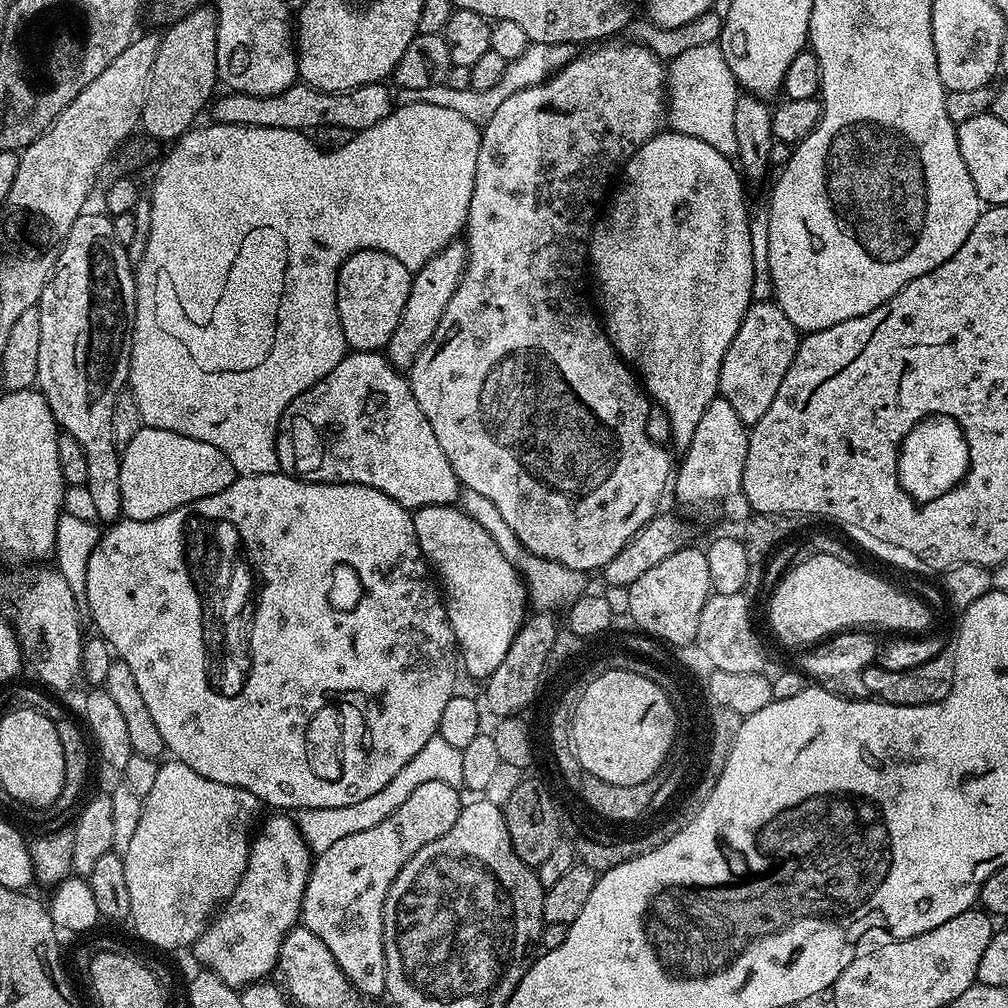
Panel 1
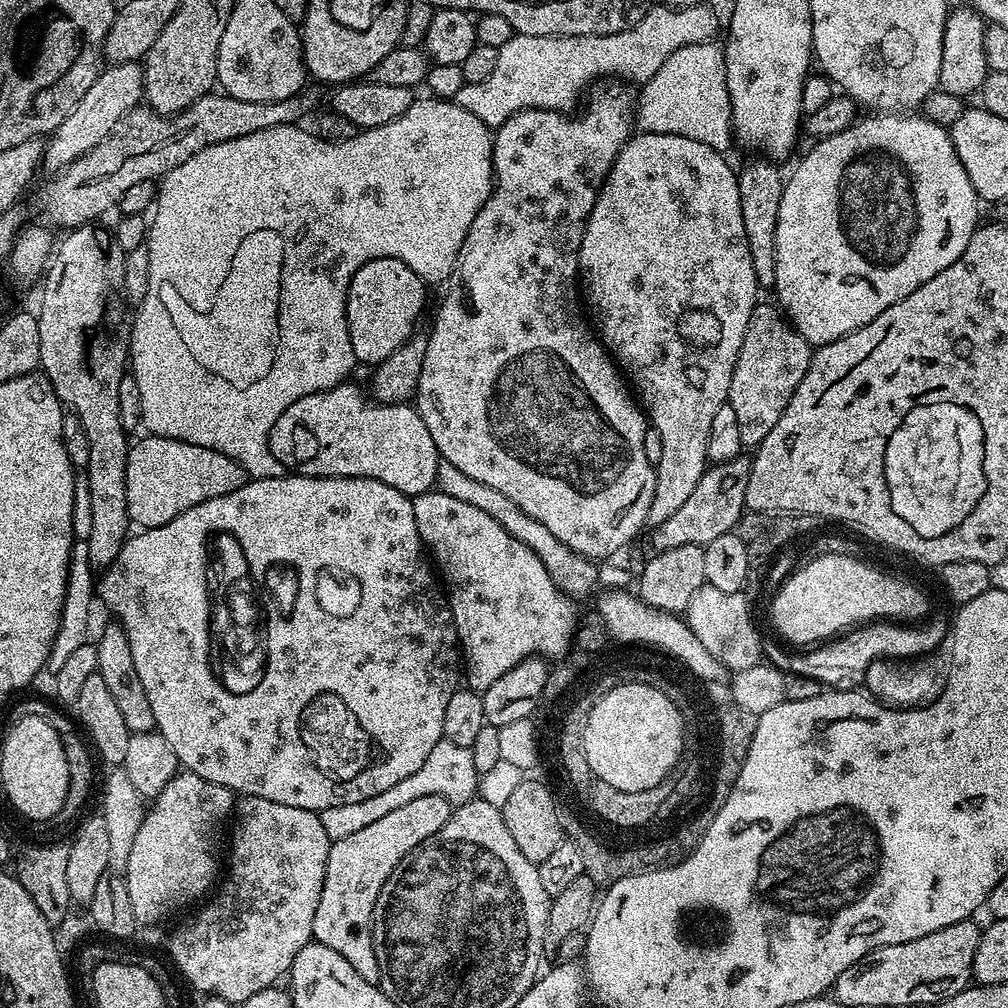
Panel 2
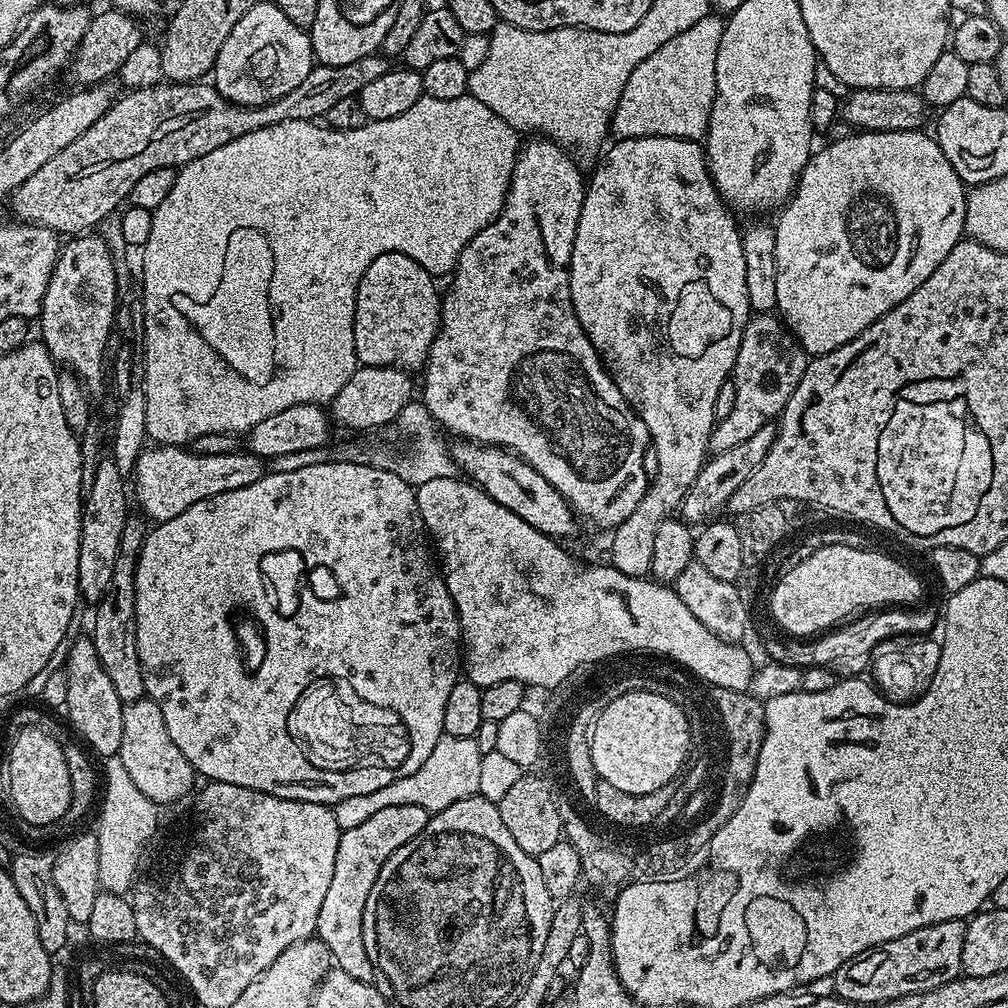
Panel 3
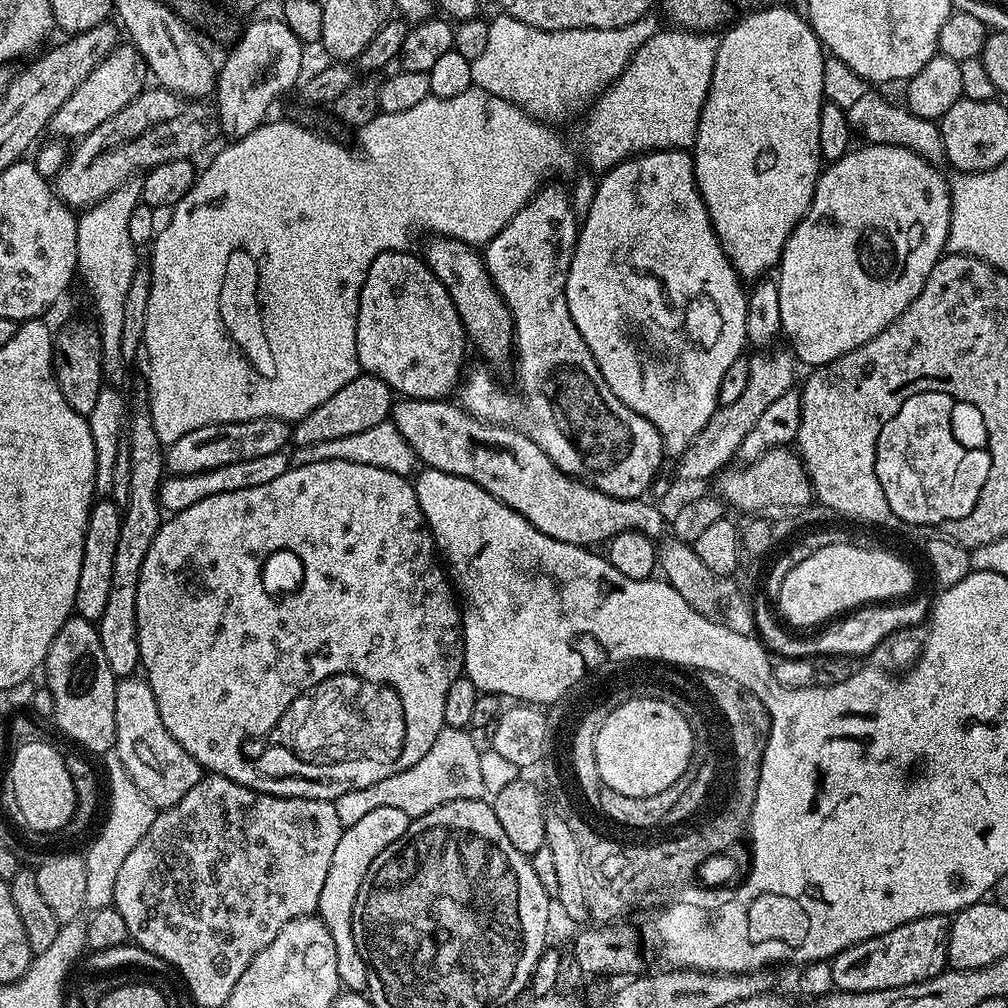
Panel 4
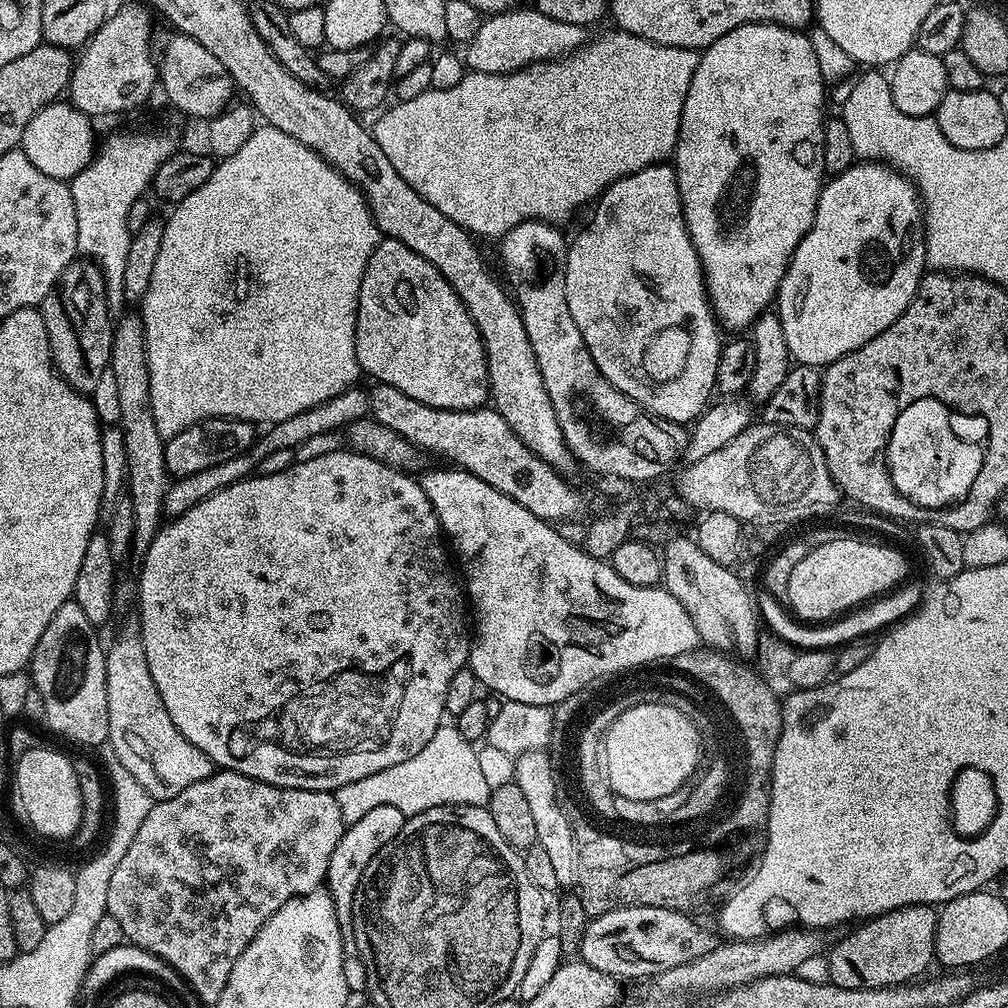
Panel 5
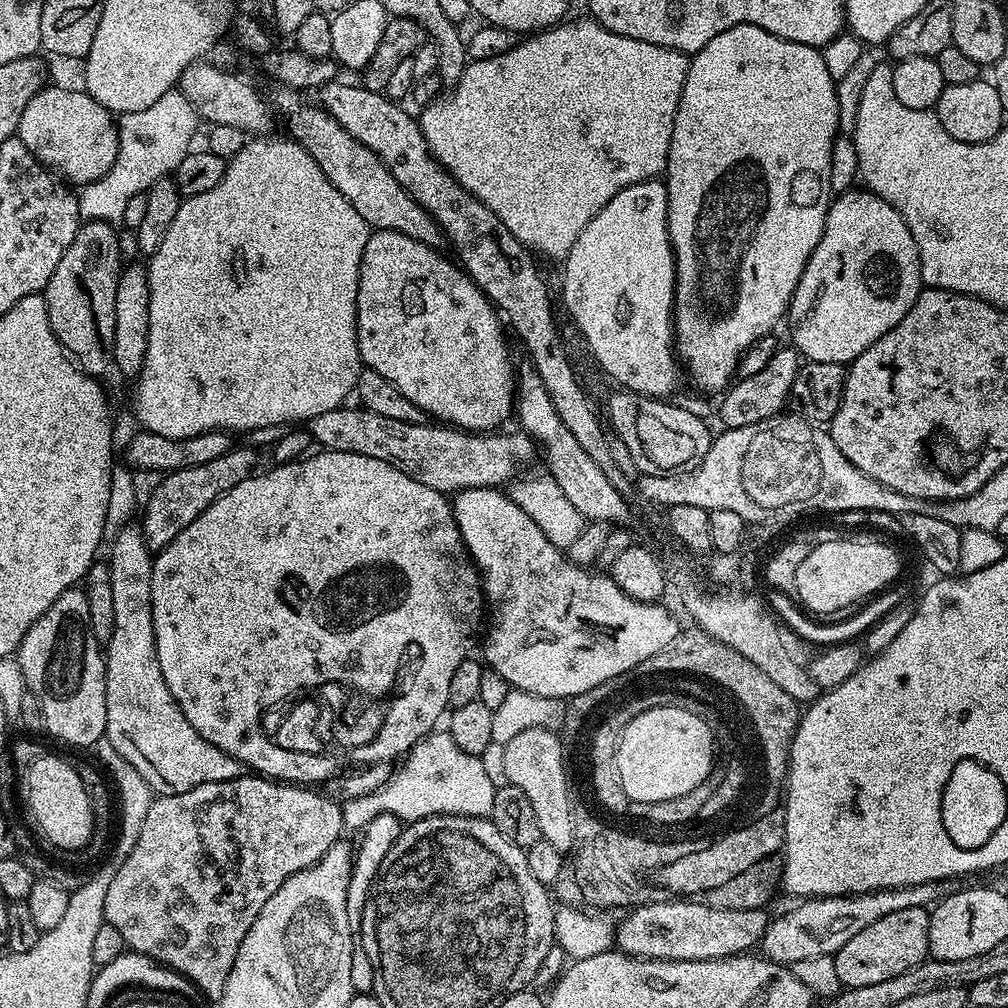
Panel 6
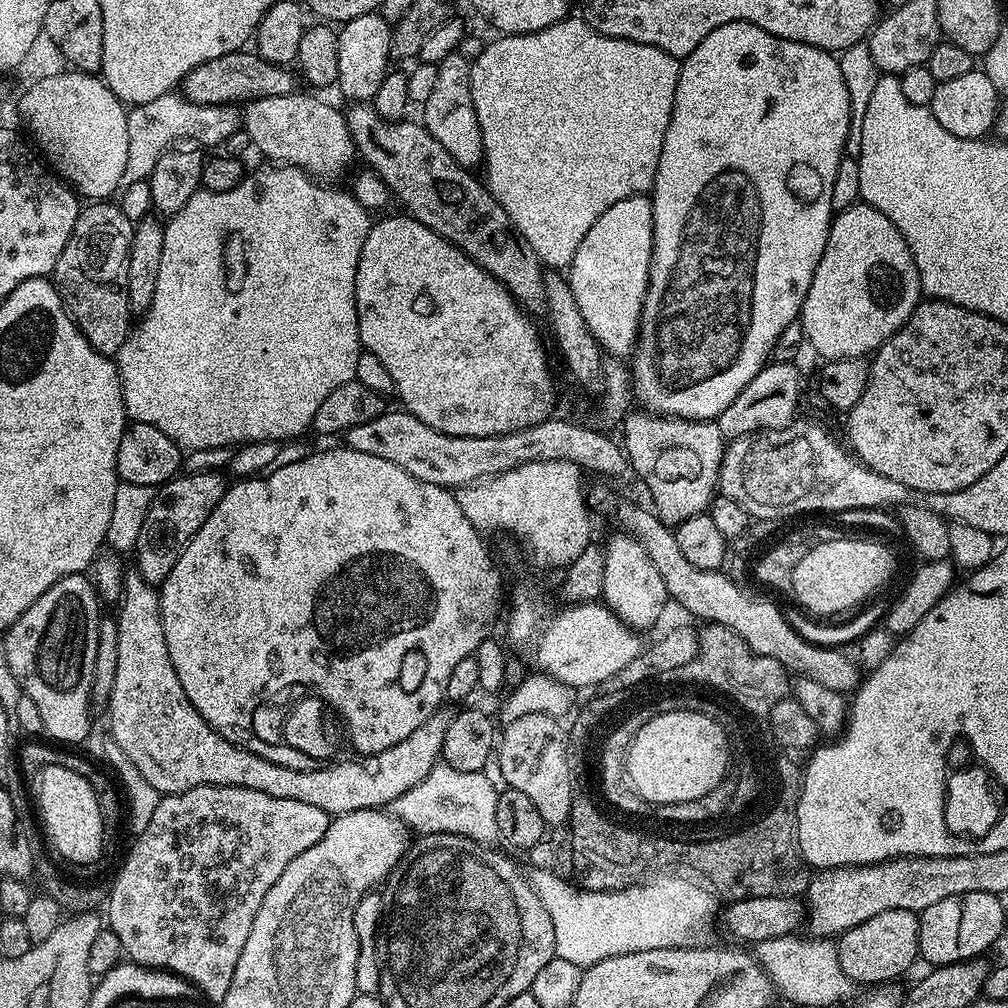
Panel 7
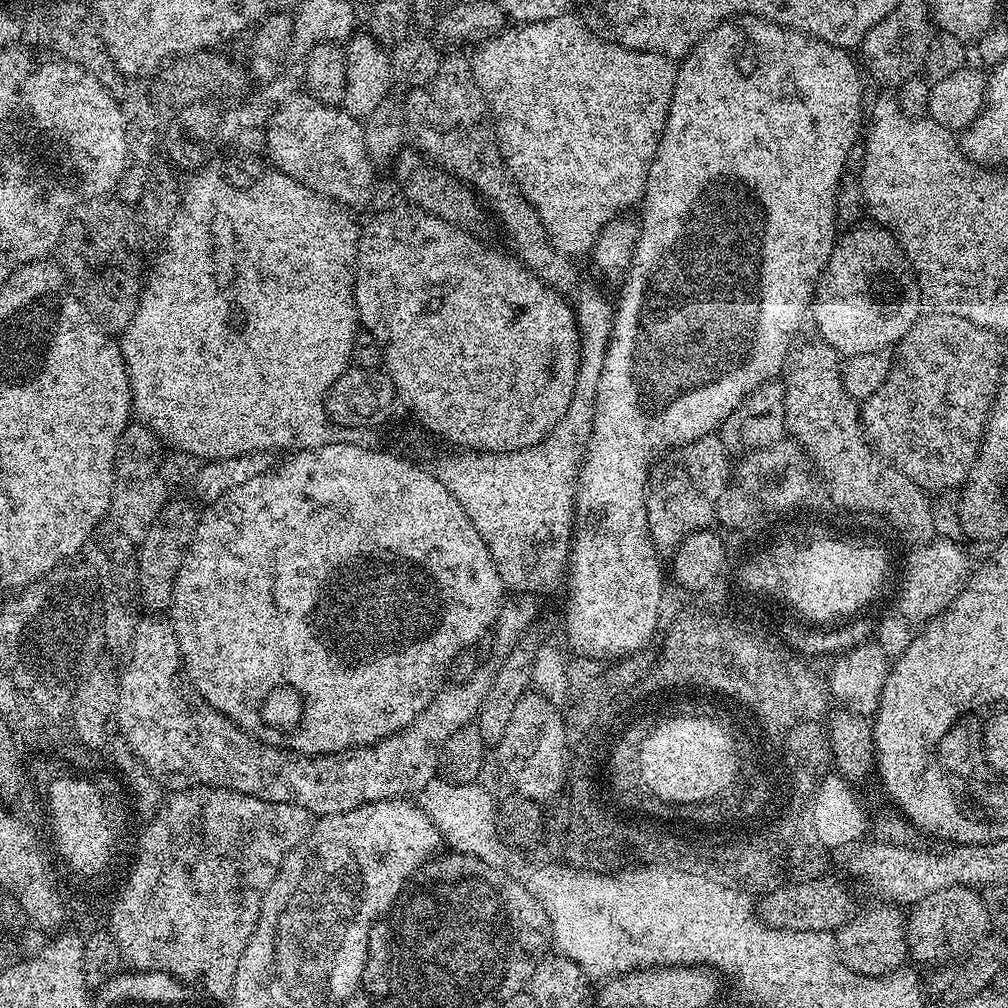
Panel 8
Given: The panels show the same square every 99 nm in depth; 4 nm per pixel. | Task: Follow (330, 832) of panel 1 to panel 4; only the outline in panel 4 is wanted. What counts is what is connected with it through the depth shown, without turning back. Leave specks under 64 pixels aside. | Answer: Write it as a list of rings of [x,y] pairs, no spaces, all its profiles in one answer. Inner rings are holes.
[[[445,726],[441,728],[428,753],[414,762],[414,766],[390,774],[390,778],[382,778],[382,782],[374,782],[374,786],[350,790],[339,796],[334,803],[341,825],[344,828],[354,826],[354,822],[370,814],[370,810],[378,810],[378,806],[394,806],[408,817],[415,818],[425,816],[446,802],[481,799],[486,791],[479,772],[480,752],[472,741],[471,734],[473,735],[471,731],[462,728]]]

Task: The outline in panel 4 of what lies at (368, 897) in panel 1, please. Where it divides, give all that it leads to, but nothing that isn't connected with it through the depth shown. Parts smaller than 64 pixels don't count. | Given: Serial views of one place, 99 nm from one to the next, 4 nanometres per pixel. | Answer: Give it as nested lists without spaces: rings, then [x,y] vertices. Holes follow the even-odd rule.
[[[378,806],[378,810],[370,810],[354,826],[344,828],[340,833],[338,847],[334,849],[334,858],[330,858],[330,870],[326,874],[326,886],[322,886],[319,915],[332,931],[336,943],[336,951],[340,953],[341,961],[348,962],[352,951],[357,951],[358,940],[354,935],[354,917],[357,915],[356,899],[364,879],[372,870],[372,863],[380,853],[389,848],[395,840],[406,834],[410,817],[394,806]]]

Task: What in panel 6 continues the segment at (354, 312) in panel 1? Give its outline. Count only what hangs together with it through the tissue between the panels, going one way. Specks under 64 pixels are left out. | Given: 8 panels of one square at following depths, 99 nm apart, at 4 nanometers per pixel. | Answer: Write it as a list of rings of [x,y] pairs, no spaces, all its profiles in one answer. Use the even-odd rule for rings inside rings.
[[[381,228],[373,231],[366,242],[366,250],[362,250],[362,262],[360,263],[360,277],[358,278],[358,302],[356,303],[356,337],[358,338],[358,350],[363,360],[364,368],[372,368],[382,378],[394,382],[406,398],[414,406],[420,408],[421,413],[428,412],[437,421],[455,429],[461,429],[466,433],[487,433],[489,430],[499,429],[500,423],[514,412],[514,405],[518,392],[518,368],[512,365],[512,356],[508,353],[508,340],[504,337],[505,325],[502,323],[501,313],[495,304],[488,299],[486,293],[473,282],[468,273],[459,263],[450,261],[444,257],[445,253],[438,248],[432,248],[428,244],[394,230]]]

